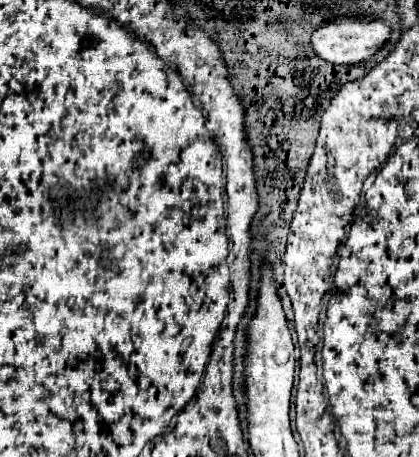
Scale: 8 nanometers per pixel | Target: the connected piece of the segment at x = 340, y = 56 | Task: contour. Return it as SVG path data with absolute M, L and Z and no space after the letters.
M342 22L318 28L312 34L314 52L330 64L358 64L370 60L390 40L390 26L384 22Z

